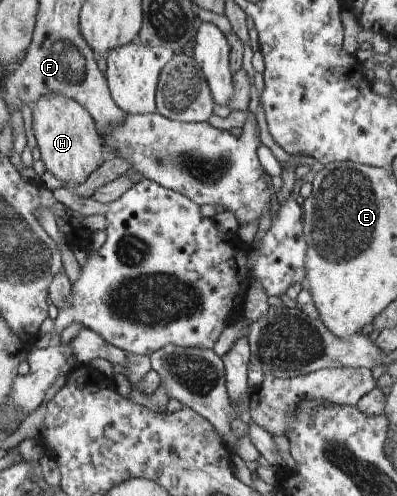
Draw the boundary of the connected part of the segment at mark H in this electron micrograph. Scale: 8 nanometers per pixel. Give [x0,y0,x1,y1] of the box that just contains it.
[33,92,104,190]

